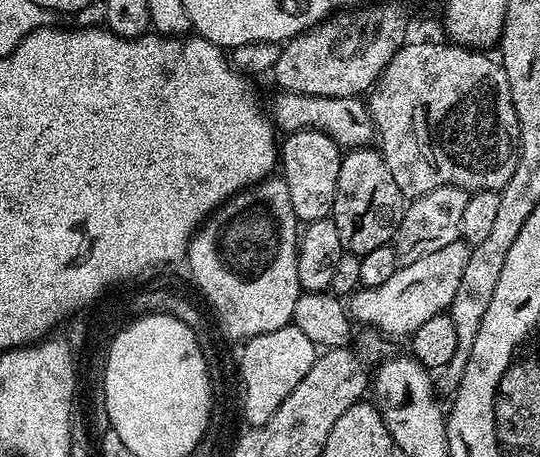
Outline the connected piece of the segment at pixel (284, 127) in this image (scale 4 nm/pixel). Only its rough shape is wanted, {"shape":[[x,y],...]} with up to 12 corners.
{"shape":[[282,91],[279,132],[316,130],[343,149],[370,147],[376,132],[358,97]]}

